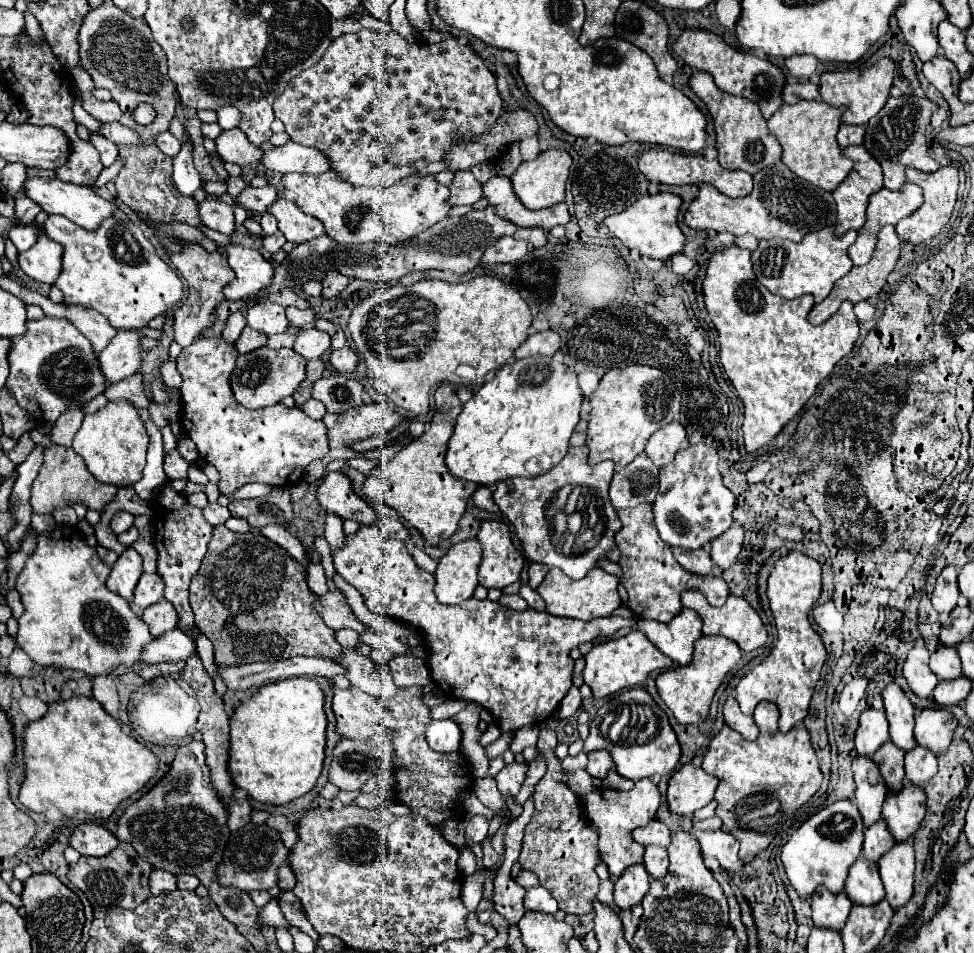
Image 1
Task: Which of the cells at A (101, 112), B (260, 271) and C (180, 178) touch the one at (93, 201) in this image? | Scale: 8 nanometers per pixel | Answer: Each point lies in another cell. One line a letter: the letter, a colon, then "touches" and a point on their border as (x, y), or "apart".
A: apart
B: apart
C: apart

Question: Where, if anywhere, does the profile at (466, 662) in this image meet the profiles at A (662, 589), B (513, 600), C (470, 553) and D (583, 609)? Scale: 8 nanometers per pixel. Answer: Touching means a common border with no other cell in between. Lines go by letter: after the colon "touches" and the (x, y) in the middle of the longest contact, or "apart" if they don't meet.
A: touches (633, 612)
B: touches (510, 607)
C: touches (439, 600)
D: touches (581, 619)

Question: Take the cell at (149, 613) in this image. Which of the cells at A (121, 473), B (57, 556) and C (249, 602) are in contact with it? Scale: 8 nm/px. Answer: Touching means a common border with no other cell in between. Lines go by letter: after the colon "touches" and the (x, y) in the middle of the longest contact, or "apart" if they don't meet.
A: apart
B: touches (146, 627)
C: apart

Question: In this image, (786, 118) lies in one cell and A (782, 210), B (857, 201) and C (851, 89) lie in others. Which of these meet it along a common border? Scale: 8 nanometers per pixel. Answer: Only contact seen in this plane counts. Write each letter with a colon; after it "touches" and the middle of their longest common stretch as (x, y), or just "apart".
A: touches (804, 179)
B: touches (850, 170)
C: touches (836, 106)

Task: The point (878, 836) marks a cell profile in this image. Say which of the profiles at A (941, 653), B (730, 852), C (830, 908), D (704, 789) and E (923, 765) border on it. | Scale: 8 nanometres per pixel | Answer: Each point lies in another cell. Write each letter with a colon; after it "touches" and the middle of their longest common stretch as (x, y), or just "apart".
A: apart
B: apart
C: apart
D: apart
E: apart

